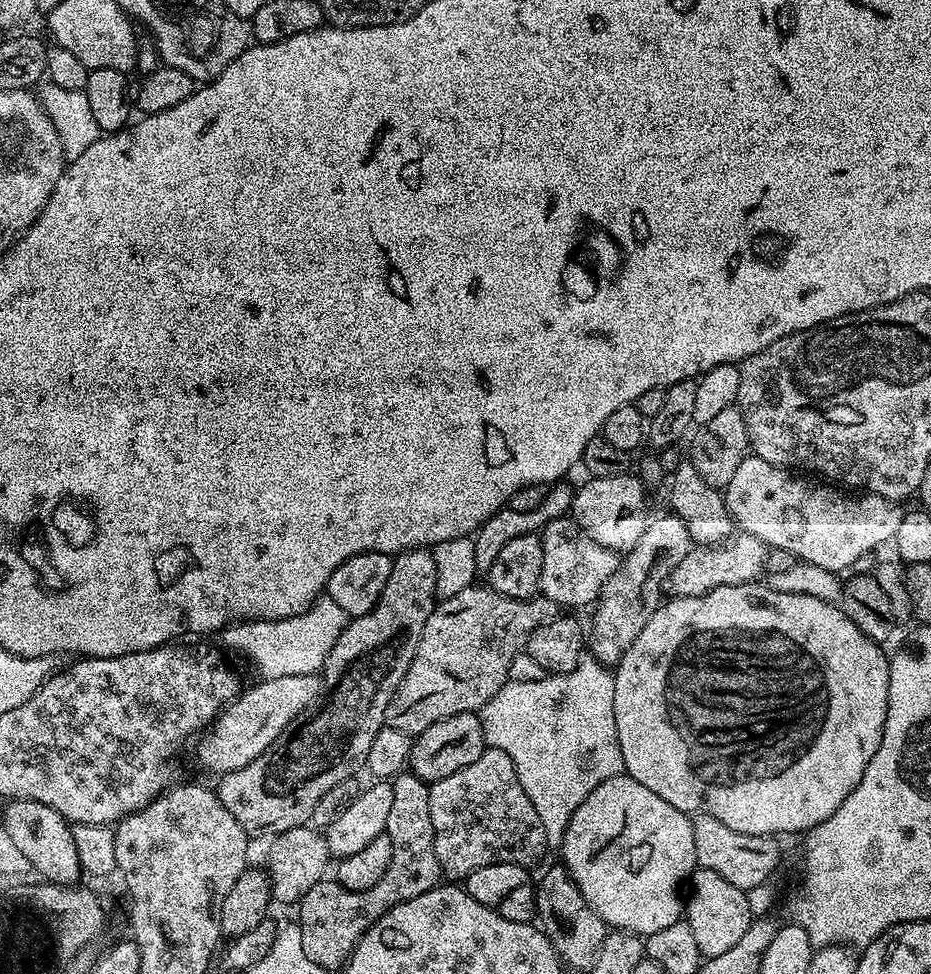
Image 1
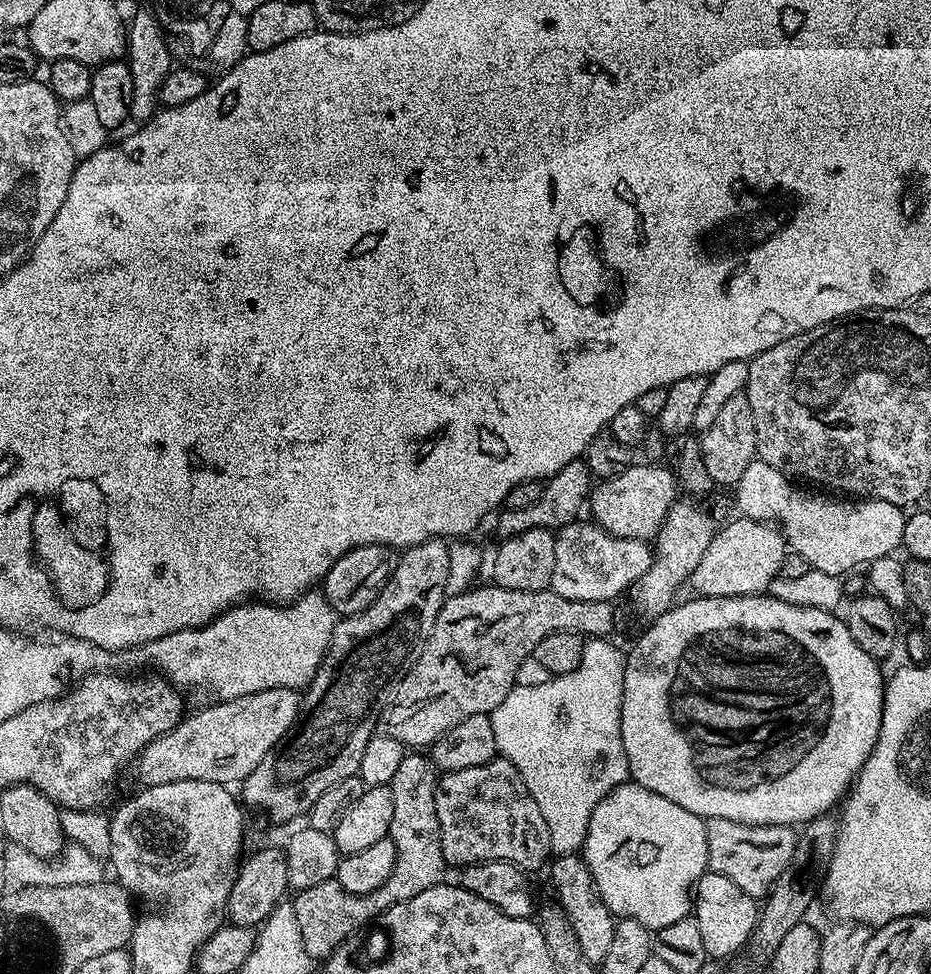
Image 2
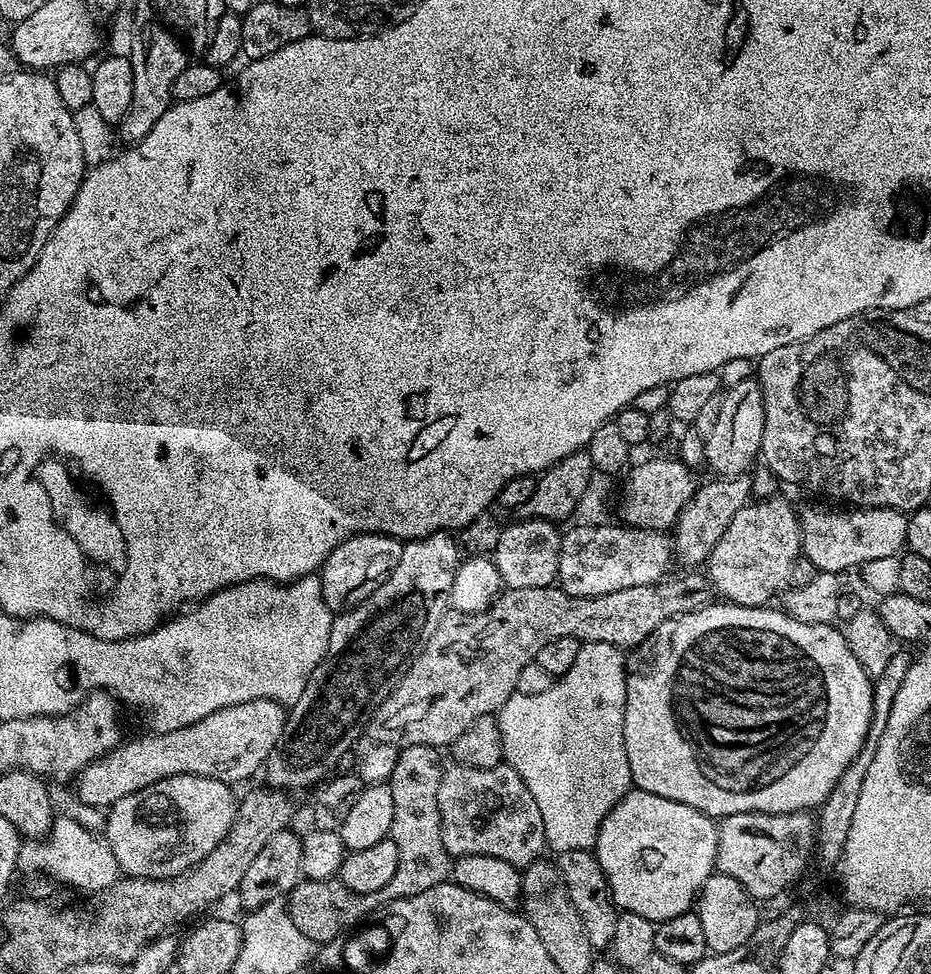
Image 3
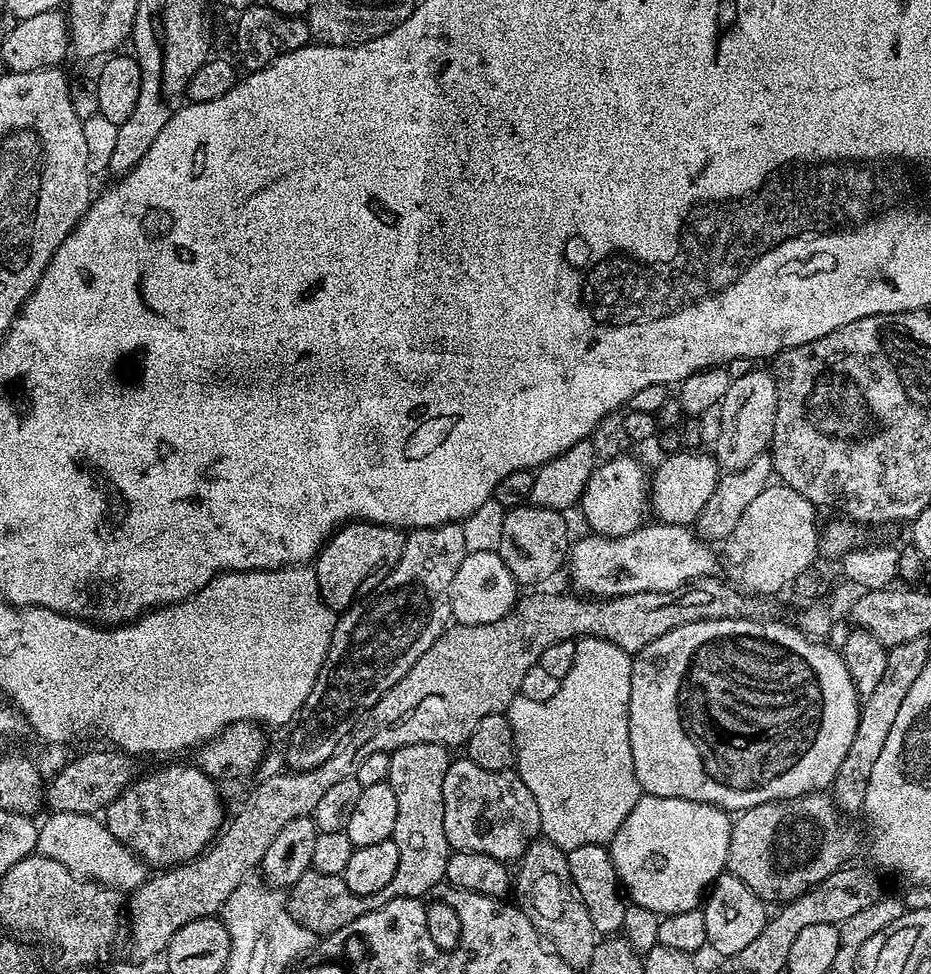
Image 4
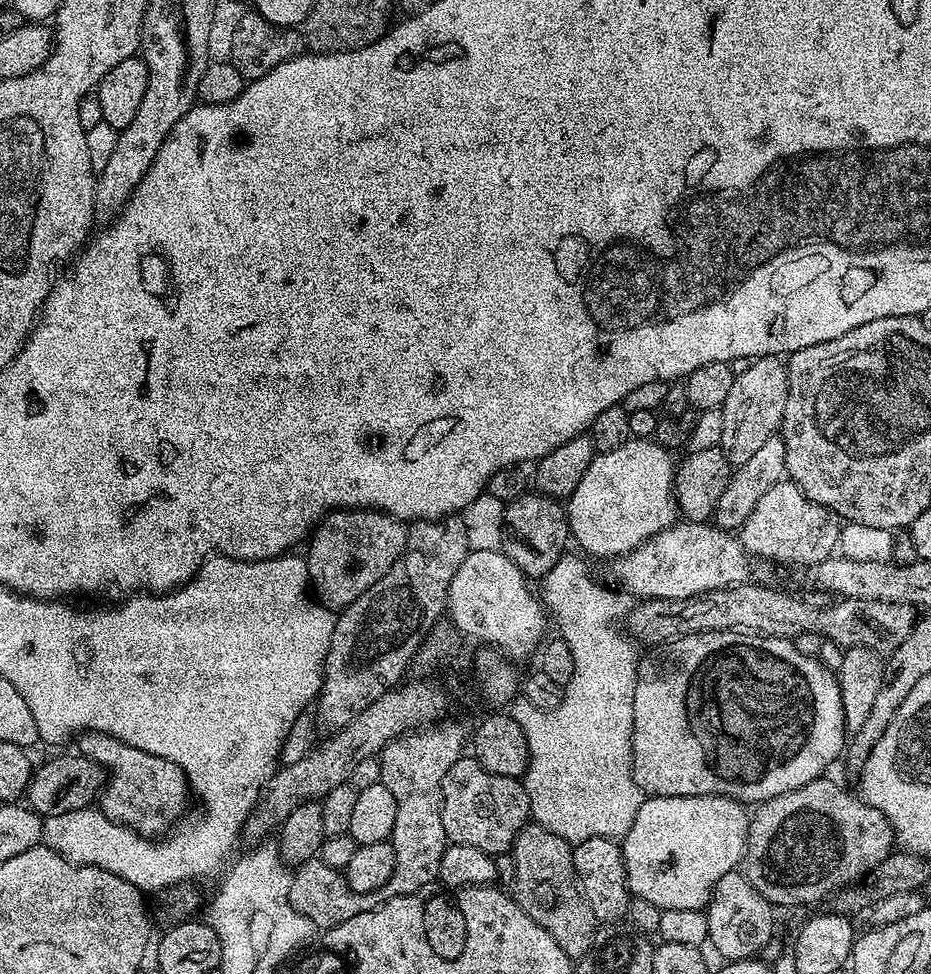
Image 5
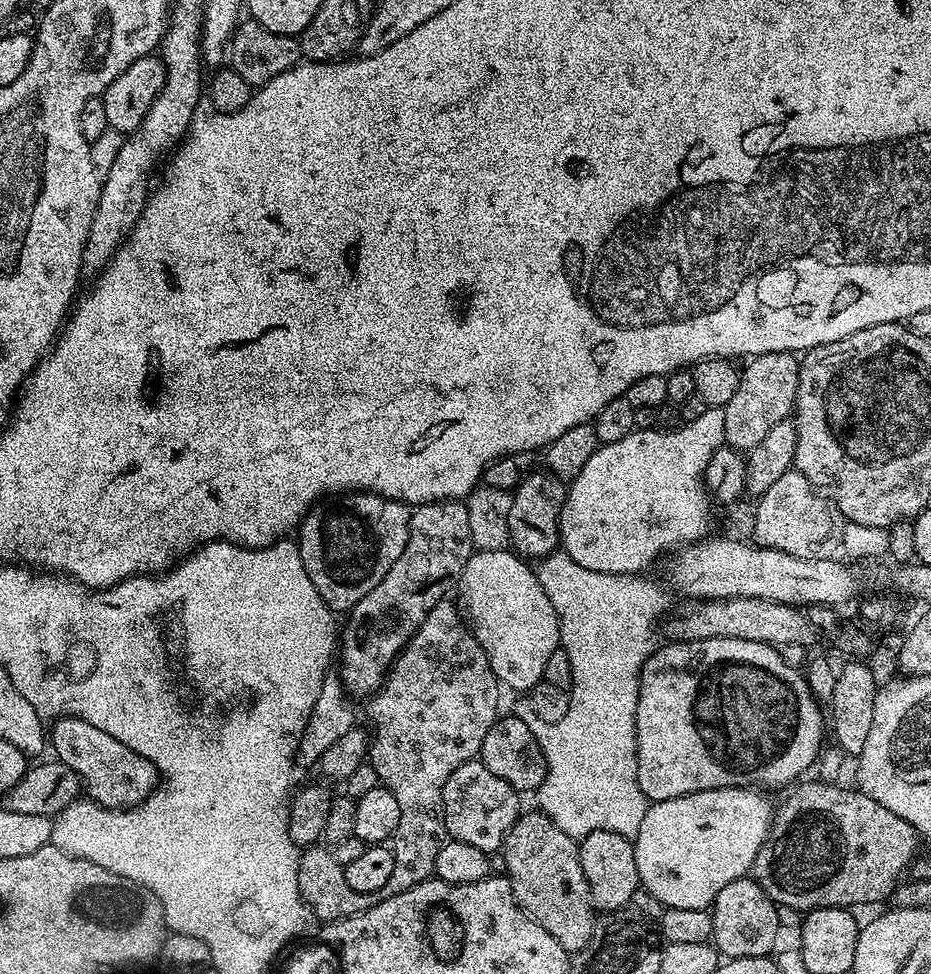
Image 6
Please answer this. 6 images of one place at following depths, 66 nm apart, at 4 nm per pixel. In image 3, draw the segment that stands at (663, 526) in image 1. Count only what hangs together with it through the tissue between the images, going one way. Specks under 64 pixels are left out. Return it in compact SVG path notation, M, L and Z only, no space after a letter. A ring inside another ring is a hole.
M748 474L731 478L712 478L709 484L701 483L688 505L682 510L682 514L678 514L676 519L675 559L679 563L681 560L684 564L703 565L714 550L714 546L718 546L718 538L726 534L730 518L734 518L734 514L738 514L738 510L742 510L752 497L752 478Z

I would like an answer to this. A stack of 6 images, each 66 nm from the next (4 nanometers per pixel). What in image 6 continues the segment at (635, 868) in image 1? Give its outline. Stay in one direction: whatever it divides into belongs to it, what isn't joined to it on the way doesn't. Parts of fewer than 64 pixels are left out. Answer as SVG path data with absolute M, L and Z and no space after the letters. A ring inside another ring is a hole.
M753 787L715 788L649 803L646 818L642 818L642 830L634 837L634 862L638 862L641 889L654 894L665 908L711 909L722 886L743 880L751 873L754 858L766 842L772 829L774 804L764 796L767 795L763 791Z

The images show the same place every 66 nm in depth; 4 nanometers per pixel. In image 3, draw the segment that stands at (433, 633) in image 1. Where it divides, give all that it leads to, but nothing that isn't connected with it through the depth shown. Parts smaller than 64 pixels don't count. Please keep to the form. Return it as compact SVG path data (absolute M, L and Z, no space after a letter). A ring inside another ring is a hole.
M692 576L689 580L678 581L677 584L661 582L630 586L626 590L614 590L614 594L597 596L566 594L559 586L530 590L504 588L496 601L481 612L449 610L444 613L442 622L438 622L438 630L430 634L422 654L418 654L410 670L406 670L402 682L368 717L367 739L373 744L394 744L400 748L430 746L447 749L465 734L476 719L482 715L499 713L500 707L517 691L519 672L535 661L538 650L542 650L546 642L554 642L554 638L574 636L585 644L602 642L621 650L634 649L646 642L646 638L650 638L650 634L654 634L654 630L658 630L662 622L713 603L712 585L701 577L700 580Z

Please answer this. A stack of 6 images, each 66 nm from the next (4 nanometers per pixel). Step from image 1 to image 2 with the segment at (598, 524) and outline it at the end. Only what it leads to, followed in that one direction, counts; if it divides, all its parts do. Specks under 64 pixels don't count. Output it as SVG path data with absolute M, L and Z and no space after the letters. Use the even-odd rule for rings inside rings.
M634 462L622 470L622 474L599 481L590 492L591 519L611 536L651 541L656 531L663 526L670 506L678 499L676 473L671 467L664 467L663 463Z

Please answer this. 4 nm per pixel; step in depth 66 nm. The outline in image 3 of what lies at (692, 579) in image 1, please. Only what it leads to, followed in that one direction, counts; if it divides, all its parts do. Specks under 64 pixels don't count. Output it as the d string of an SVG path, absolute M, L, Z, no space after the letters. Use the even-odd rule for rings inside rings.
M760 498L755 502L744 505L734 518L730 518L730 526L726 526L726 534L718 538L718 546L708 555L706 569L708 568L707 583L711 584L717 593L720 592L725 601L762 608L769 603L768 600L781 587L787 585L790 566L794 566L796 559L802 555L800 542L800 518L797 509L792 509L784 500L777 498Z

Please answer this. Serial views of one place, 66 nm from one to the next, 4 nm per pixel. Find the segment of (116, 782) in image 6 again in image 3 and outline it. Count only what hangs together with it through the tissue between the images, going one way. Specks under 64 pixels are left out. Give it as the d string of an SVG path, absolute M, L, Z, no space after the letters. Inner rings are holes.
M178 774L162 778L126 798L118 798L107 809L108 821L104 824L102 835L107 840L121 873L125 877L146 878L147 880L165 880L167 876L177 876L189 871L195 864L202 862L226 838L226 834L236 821L238 796L233 789L220 780L202 778L194 774Z

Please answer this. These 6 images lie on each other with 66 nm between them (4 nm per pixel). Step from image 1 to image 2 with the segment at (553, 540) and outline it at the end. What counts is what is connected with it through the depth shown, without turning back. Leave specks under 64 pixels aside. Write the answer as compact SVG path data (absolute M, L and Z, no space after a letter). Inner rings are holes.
M595 522L584 523L567 524L555 533L551 591L578 602L615 601L650 570L653 549L643 540L611 536Z

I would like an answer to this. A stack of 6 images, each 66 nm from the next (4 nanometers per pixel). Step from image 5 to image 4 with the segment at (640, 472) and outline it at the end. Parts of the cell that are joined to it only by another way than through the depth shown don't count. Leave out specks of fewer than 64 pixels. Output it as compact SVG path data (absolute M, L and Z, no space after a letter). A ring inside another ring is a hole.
M632 454L615 456L612 460L597 463L594 474L586 486L578 505L578 512L584 515L591 531L598 536L625 536L645 523L650 508L650 480L640 476L640 464ZM596 504L608 516L596 513Z

